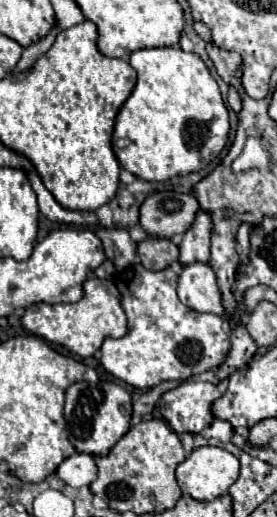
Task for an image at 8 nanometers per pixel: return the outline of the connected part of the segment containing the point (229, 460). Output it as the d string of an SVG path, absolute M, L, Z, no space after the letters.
M216 446L194 448L176 468L176 480L182 494L192 496L194 500L214 500L224 496L238 474L240 464L236 456Z

